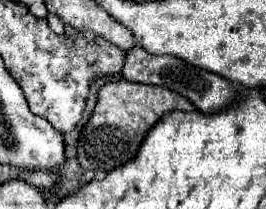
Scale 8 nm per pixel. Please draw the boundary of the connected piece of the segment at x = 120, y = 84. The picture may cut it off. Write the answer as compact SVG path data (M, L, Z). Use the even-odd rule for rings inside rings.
M112 80L100 86L98 100L94 106L94 112L86 126L82 128L80 140L78 140L78 162L82 168L90 170L102 170L108 172L110 168L116 168L130 158L134 158L140 142L144 140L144 132L154 126L154 122L160 120L164 112L170 110L196 110L190 100L184 96L164 88L164 86L148 86L128 80ZM104 128L106 128L106 146L104 146Z

